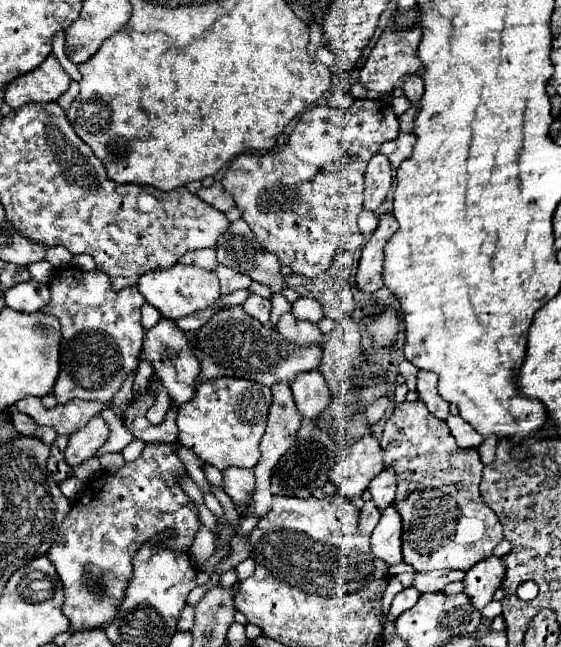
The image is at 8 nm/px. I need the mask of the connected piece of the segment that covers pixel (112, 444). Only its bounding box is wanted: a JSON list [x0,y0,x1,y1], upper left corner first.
[96,410,135,457]

